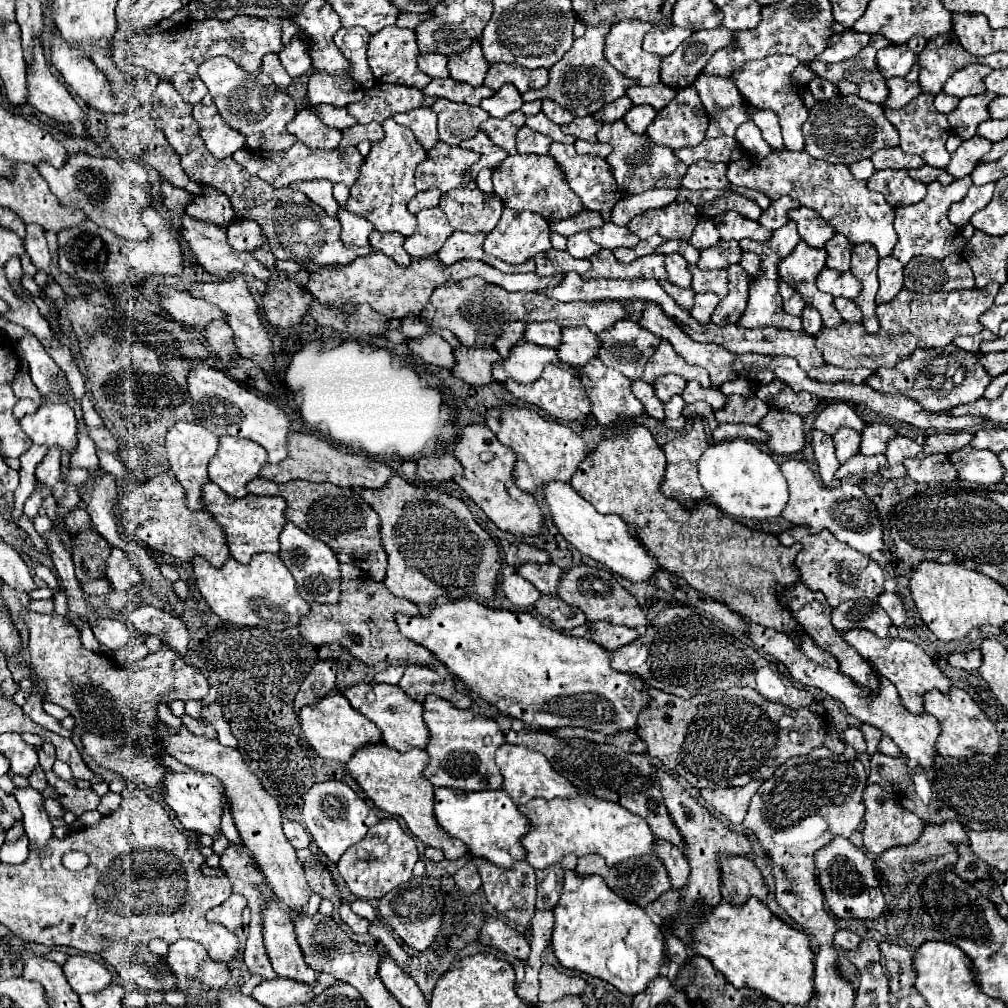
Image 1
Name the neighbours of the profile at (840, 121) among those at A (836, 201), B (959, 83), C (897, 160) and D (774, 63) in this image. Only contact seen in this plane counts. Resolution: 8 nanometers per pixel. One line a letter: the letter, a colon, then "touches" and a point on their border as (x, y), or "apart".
A: touches (824, 159)
B: apart
C: touches (884, 148)
D: touches (803, 130)

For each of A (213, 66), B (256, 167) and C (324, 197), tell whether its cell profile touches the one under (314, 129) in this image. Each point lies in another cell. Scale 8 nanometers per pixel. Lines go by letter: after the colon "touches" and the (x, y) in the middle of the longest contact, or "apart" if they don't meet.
A: touches (289, 130)
B: touches (314, 148)
C: apart

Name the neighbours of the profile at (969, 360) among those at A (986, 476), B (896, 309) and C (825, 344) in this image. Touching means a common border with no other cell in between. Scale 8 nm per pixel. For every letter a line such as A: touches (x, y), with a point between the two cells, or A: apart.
A: apart
B: touches (934, 347)
C: touches (896, 364)

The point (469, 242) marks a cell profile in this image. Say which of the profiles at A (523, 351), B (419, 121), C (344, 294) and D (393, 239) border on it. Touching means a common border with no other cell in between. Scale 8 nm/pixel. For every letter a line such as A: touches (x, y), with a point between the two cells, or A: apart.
A: apart
B: apart
C: touches (459, 260)
D: apart

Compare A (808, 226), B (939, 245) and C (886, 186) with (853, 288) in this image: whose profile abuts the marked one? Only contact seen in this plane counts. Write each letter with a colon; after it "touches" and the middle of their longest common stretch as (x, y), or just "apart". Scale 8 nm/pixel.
A: apart
B: apart
C: apart

